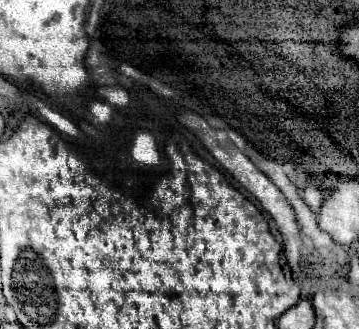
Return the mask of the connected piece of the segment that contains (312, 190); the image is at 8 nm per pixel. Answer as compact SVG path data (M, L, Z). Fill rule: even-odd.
M312 175L308 177L306 189L304 189L304 201L306 201L306 205L308 205L312 211L316 211L316 213L318 213L320 203L322 203L322 193L320 193L320 187L318 187L318 183L314 181L314 177L312 177Z

